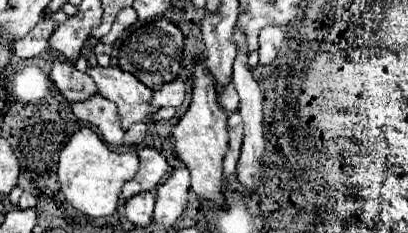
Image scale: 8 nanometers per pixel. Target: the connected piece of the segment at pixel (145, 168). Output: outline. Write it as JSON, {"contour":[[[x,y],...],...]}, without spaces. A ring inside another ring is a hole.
{"contour":[[[141,147],[137,153],[139,153],[139,171],[137,171],[137,175],[127,185],[123,185],[123,191],[121,191],[123,199],[119,199],[119,203],[125,201],[127,197],[135,195],[135,193],[155,189],[155,185],[169,171],[167,159],[157,149]]]}

